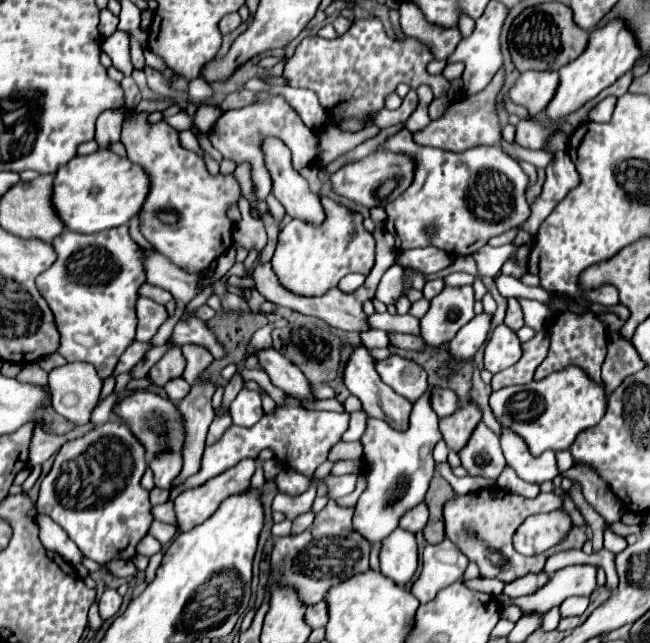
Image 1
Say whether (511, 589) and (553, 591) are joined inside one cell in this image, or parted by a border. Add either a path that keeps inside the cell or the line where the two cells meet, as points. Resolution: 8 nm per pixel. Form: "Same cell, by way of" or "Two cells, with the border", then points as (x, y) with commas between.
Two cells, with the border (505, 598), (515, 599), (520, 596), (535, 594), (538, 590), (540, 590), (540, 588), (542, 588), (542, 586), (545, 586), (548, 583), (550, 575)

